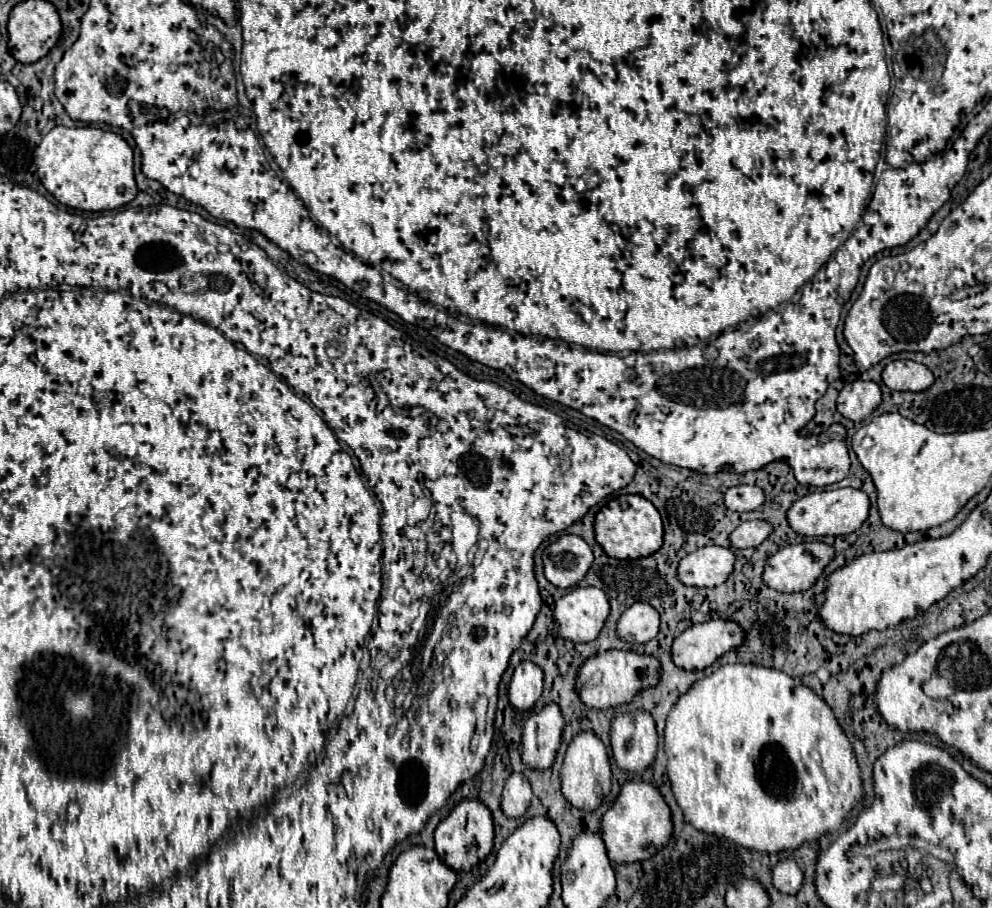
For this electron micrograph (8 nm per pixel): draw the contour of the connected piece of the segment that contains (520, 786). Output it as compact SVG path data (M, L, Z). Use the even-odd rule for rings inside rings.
M513 772L503 788L503 798L501 798L503 812L509 818L521 818L529 808L531 798L533 798L533 788L529 780L523 774Z

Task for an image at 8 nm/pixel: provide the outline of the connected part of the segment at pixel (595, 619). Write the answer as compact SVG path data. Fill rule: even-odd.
M573 588L555 606L559 634L573 642L591 642L599 636L609 610L609 598L603 590Z

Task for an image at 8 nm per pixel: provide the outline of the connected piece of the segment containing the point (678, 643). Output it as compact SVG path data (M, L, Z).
M707 620L693 624L675 638L673 660L683 670L705 670L729 650L745 642L743 628L733 620Z

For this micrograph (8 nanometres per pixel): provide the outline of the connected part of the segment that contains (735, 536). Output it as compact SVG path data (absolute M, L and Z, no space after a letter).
M751 520L743 522L731 532L731 546L733 548L757 548L763 540L769 538L773 532L771 524L765 520Z

